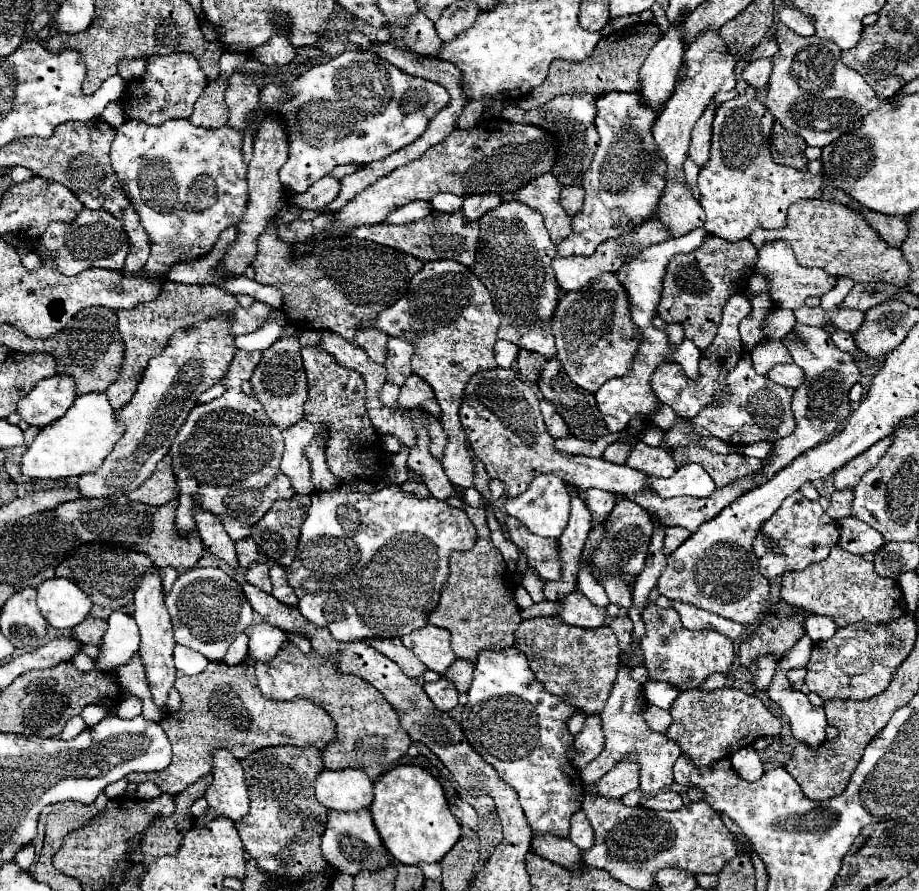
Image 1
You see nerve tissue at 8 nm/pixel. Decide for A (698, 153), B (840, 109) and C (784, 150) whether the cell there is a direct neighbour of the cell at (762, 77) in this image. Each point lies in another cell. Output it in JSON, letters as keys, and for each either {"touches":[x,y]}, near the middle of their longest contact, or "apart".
{"A":"apart","B":{"touches":[770,72]},"C":"apart"}

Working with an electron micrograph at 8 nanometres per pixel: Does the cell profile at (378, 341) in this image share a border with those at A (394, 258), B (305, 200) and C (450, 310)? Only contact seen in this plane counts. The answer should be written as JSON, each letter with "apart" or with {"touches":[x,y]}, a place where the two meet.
{"A":{"touches":[354,335]},"B":"apart","C":{"touches":[377,329]}}

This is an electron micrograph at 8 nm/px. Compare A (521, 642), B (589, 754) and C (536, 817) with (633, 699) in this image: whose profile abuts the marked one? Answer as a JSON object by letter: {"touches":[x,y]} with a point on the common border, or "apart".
{"A":{"touches":[611,688]},"B":{"touches":[603,745]},"C":{"touches":[580,777]}}

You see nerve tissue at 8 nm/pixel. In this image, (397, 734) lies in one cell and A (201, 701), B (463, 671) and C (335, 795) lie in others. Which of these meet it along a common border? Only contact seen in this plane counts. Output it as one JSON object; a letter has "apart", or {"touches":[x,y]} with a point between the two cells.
{"A":{"touches":[294,698]},"B":"apart","C":{"touches":[351,767]}}

